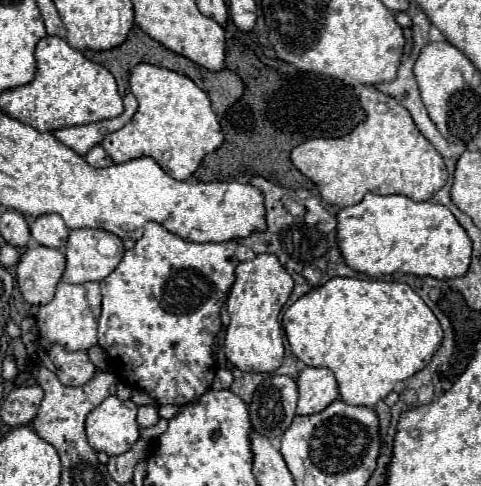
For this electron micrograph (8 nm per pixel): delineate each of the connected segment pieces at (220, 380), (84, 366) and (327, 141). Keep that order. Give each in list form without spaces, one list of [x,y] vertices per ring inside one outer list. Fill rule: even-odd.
[[[221,368],[221,370],[217,370],[211,388],[213,390],[223,390],[223,388],[229,388],[231,382],[233,382],[233,374],[229,372],[229,368]]]
[[[59,344],[47,348],[51,362],[57,366],[57,378],[65,386],[81,386],[97,372],[97,368],[87,360],[85,350],[67,352]]]
[[[365,86],[359,94],[359,102],[365,110],[365,122],[343,138],[315,138],[299,144],[299,148],[291,152],[295,168],[317,184],[319,194],[327,204],[337,208],[361,202],[367,192],[431,200],[449,178],[441,154],[419,132],[411,114],[391,96],[373,86]]]

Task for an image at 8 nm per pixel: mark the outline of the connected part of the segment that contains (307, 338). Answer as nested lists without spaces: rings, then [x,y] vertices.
[[[331,278],[285,310],[283,328],[291,352],[307,366],[329,368],[337,378],[341,400],[353,406],[375,406],[395,388],[397,382],[423,370],[443,340],[439,320],[435,320],[435,314],[427,304],[407,284],[387,280]]]

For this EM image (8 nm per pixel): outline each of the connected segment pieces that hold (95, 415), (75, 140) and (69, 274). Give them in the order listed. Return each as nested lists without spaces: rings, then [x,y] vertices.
[[[109,396],[107,400],[103,400],[85,420],[85,430],[91,448],[95,448],[97,452],[105,452],[107,456],[119,456],[127,452],[127,448],[131,448],[131,444],[135,444],[135,440],[139,438],[139,426],[135,416],[137,406],[131,400],[119,400],[117,396]]]
[[[131,92],[123,98],[123,106],[125,106],[125,110],[117,118],[99,120],[99,122],[93,122],[93,124],[87,124],[87,126],[61,128],[61,130],[55,130],[53,136],[59,142],[63,142],[65,146],[69,146],[71,150],[75,150],[77,154],[85,156],[93,146],[97,146],[105,138],[105,134],[123,128],[135,116],[135,112],[137,112],[137,100],[135,100],[135,96]]]
[[[89,228],[71,230],[69,240],[67,240],[67,252],[65,252],[67,268],[63,274],[63,282],[69,282],[69,284],[83,284],[91,280],[101,282],[117,268],[117,264],[123,258],[123,252],[125,252],[123,240],[105,230],[89,230]]]

